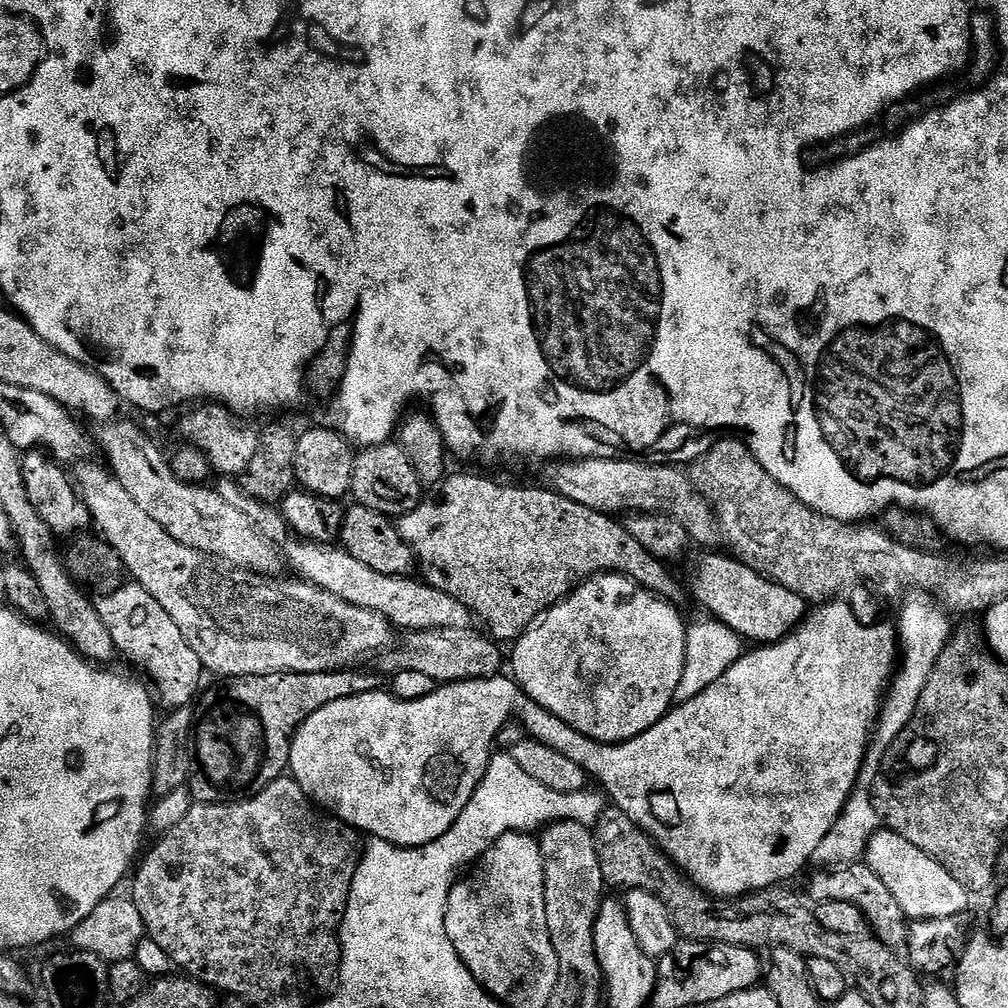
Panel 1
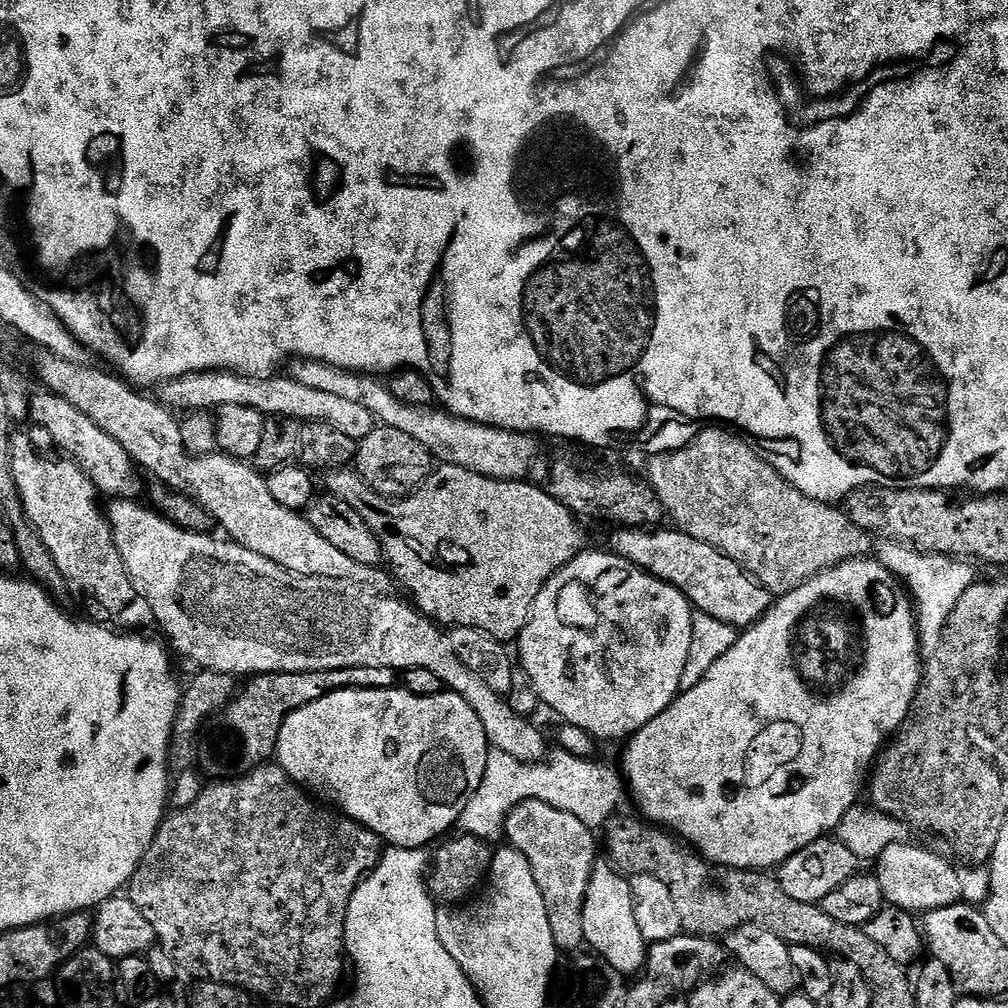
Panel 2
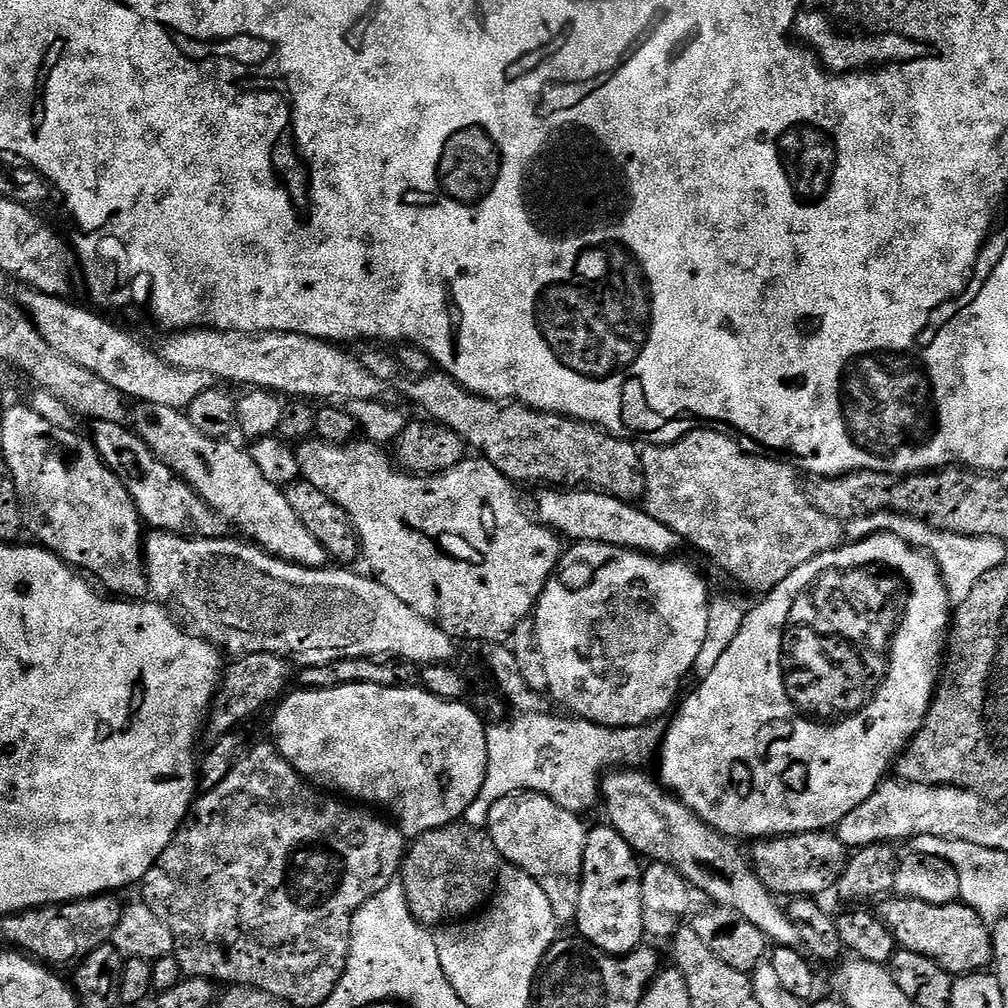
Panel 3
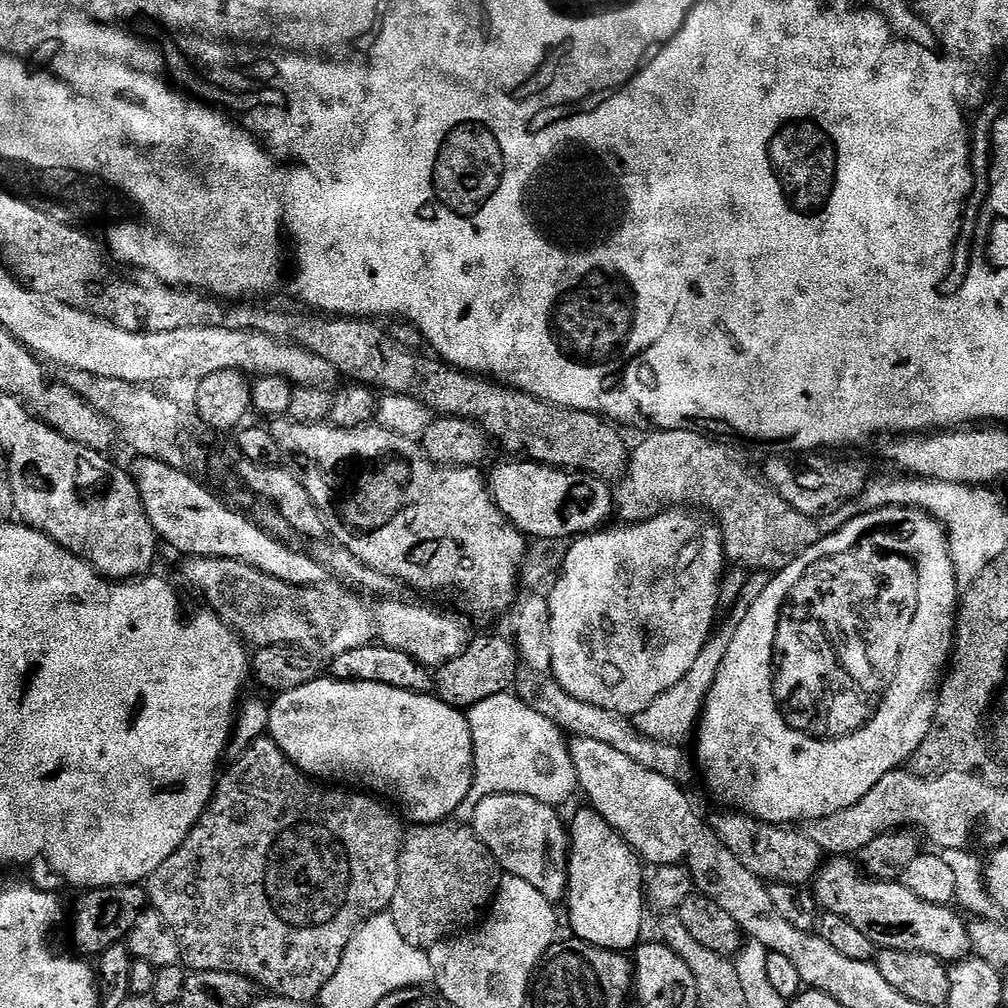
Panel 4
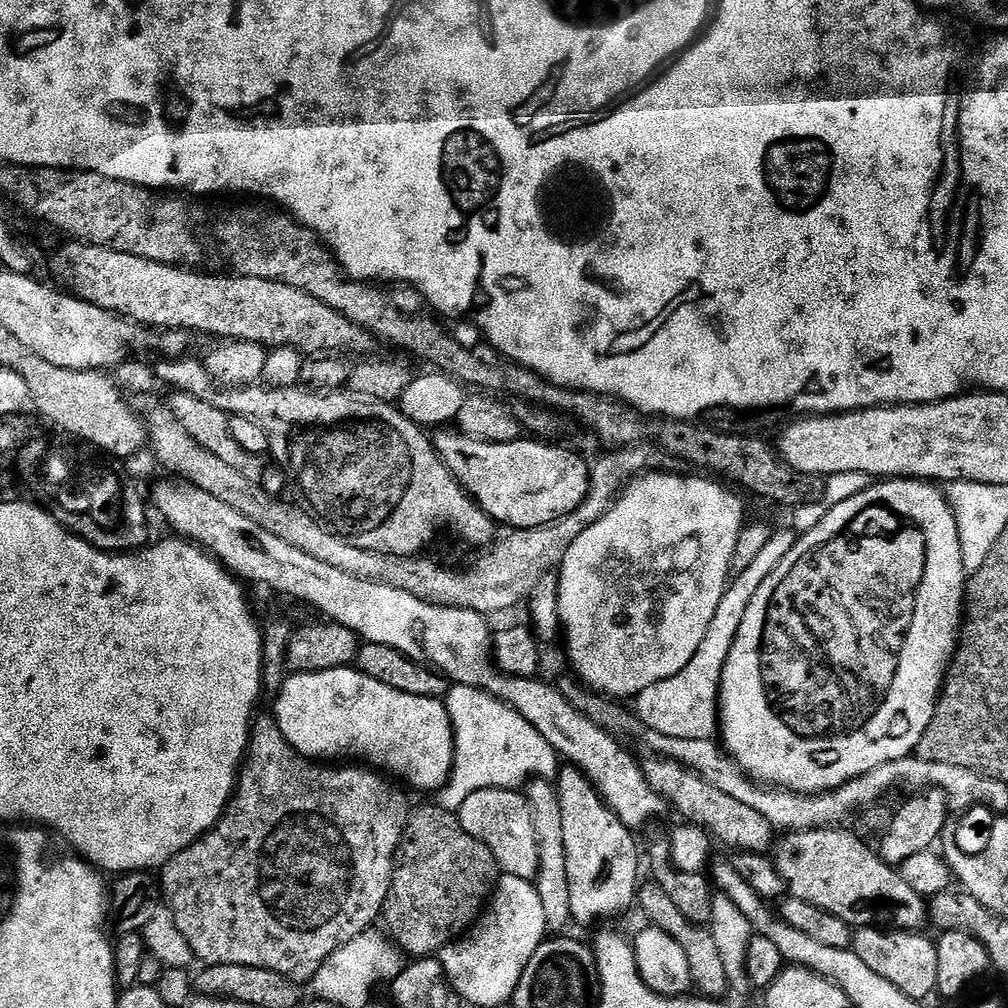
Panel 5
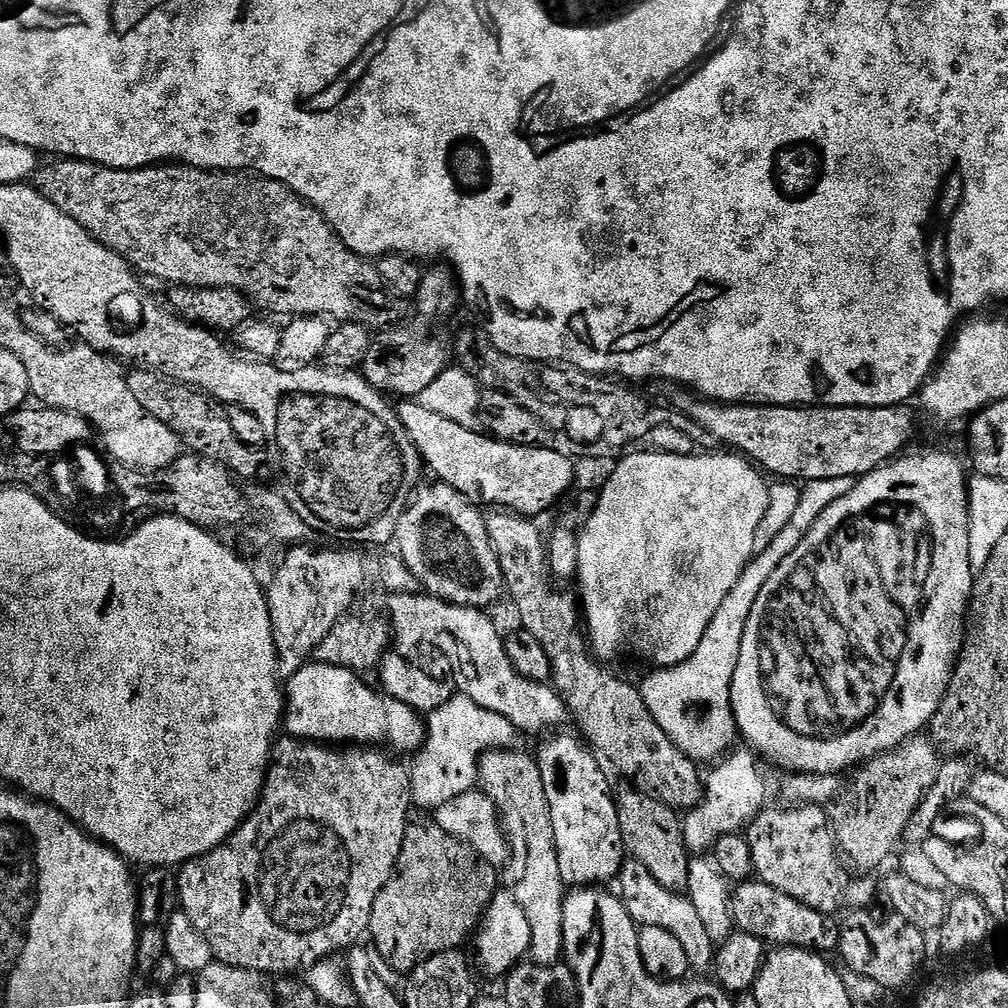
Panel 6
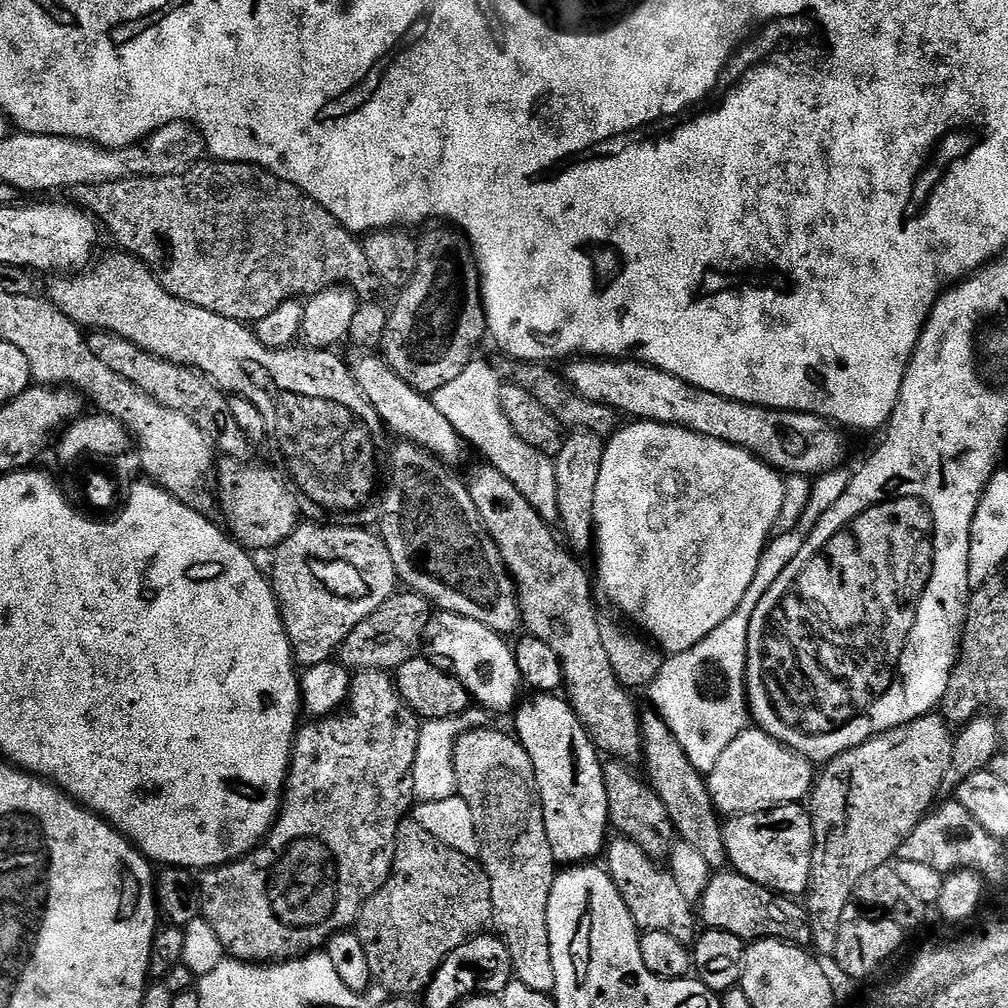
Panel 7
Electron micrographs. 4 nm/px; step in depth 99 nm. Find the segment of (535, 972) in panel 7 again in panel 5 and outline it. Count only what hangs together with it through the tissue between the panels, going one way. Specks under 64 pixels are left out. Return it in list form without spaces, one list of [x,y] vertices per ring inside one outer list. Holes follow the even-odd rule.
[[[537,778],[527,785],[526,797],[532,811],[532,821],[540,851],[540,873],[534,881],[536,890],[542,898],[542,910],[546,910],[549,929],[564,930],[572,920],[572,911],[570,910],[570,882],[566,878],[566,846],[562,842],[560,794],[555,783]]]

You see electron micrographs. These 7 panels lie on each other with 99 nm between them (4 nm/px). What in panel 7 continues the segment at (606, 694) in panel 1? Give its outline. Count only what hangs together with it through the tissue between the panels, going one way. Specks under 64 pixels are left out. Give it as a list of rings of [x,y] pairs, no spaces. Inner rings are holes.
[[[636,420],[628,422],[625,428],[624,425],[617,427],[607,437],[602,454],[602,470],[598,474],[598,490],[594,490],[594,552],[595,555],[600,555],[596,560],[595,575],[598,577],[599,591],[601,588],[608,595],[609,602],[622,615],[629,616],[641,628],[639,631],[654,641],[655,647],[668,654],[690,650],[698,642],[702,642],[702,638],[722,626],[722,622],[726,622],[726,618],[730,618],[734,610],[738,610],[738,602],[742,602],[746,590],[750,590],[750,582],[754,582],[754,574],[758,570],[764,549],[773,535],[772,527],[778,518],[778,510],[782,510],[783,497],[784,481],[781,473],[744,448],[727,444],[718,438],[706,438],[688,428],[681,428],[679,424],[656,424],[652,420]]]

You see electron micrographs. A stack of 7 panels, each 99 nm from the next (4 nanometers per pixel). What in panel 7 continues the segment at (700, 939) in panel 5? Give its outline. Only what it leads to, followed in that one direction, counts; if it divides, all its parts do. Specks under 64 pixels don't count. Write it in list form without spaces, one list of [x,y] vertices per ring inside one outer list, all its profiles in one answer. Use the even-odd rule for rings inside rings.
[[[623,838],[607,841],[607,856],[608,876],[614,882],[618,894],[622,894],[622,902],[626,902],[626,910],[630,910],[636,927],[644,932],[665,932],[670,934],[670,938],[678,938],[678,942],[691,945],[698,935],[698,916],[694,911],[693,901],[688,900],[686,894],[682,894],[678,882],[674,882],[667,867],[651,860],[646,850],[642,850],[642,846]]]

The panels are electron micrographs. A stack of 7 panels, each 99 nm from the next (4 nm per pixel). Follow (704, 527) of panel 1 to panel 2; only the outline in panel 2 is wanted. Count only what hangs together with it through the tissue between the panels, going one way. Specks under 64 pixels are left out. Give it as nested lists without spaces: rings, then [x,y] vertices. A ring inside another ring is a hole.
[[[301,359],[293,363],[291,368],[292,379],[302,382],[302,386],[311,386],[313,390],[323,390],[326,394],[334,394],[337,398],[358,402],[358,406],[366,406],[366,410],[370,410],[372,416],[376,417],[383,427],[402,430],[402,434],[410,434],[412,438],[422,442],[422,446],[426,446],[428,452],[441,465],[462,466],[466,470],[495,480],[536,482],[541,479],[539,476],[543,472],[545,475],[549,471],[550,459],[548,460],[547,454],[540,449],[541,441],[535,435],[507,432],[504,428],[492,428],[489,424],[461,420],[436,406],[406,404],[392,392],[385,381],[384,384],[380,381],[383,379],[372,374],[348,372],[345,368],[335,368],[320,360]]]

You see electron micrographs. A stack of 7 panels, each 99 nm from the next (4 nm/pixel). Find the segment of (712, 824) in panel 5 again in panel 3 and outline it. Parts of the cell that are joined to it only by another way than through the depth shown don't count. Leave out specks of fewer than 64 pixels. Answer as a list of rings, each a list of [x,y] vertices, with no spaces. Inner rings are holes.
[[[831,831],[803,832],[797,836],[777,836],[775,838],[761,838],[751,845],[750,863],[756,871],[756,876],[764,883],[769,892],[783,898],[820,898],[823,892],[835,889],[836,883],[848,864],[849,849]]]

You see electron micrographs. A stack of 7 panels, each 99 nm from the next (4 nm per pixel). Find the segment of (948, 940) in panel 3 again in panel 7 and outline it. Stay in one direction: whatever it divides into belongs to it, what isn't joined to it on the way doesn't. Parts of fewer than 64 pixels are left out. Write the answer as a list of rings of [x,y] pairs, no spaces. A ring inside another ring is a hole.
[[[803,803],[780,804],[768,812],[742,812],[731,817],[723,825],[724,845],[728,851],[728,864],[741,872],[750,882],[758,882],[763,888],[771,888],[789,898],[800,898],[807,893],[812,869],[812,820]]]

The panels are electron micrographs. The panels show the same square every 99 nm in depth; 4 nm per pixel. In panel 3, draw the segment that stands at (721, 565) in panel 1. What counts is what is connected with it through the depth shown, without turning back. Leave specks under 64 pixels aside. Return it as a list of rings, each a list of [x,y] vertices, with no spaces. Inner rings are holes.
[[[544,490],[536,500],[535,515],[541,524],[548,525],[553,532],[572,542],[585,544],[609,544],[615,548],[630,548],[646,556],[668,558],[682,547],[677,532],[670,526],[662,526],[658,518],[650,518],[643,507],[619,500],[599,490]]]

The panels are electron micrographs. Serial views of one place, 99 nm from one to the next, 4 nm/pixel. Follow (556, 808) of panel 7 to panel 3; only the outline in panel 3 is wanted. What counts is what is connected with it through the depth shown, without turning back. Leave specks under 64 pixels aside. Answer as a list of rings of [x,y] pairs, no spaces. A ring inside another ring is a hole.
[[[611,826],[604,828],[592,828],[588,833],[586,850],[584,851],[584,877],[580,883],[578,894],[578,914],[576,915],[575,927],[580,927],[579,935],[591,947],[602,950],[608,956],[625,956],[635,948],[645,943],[646,933],[642,922],[642,871],[641,861],[638,854],[618,834],[618,830]]]

